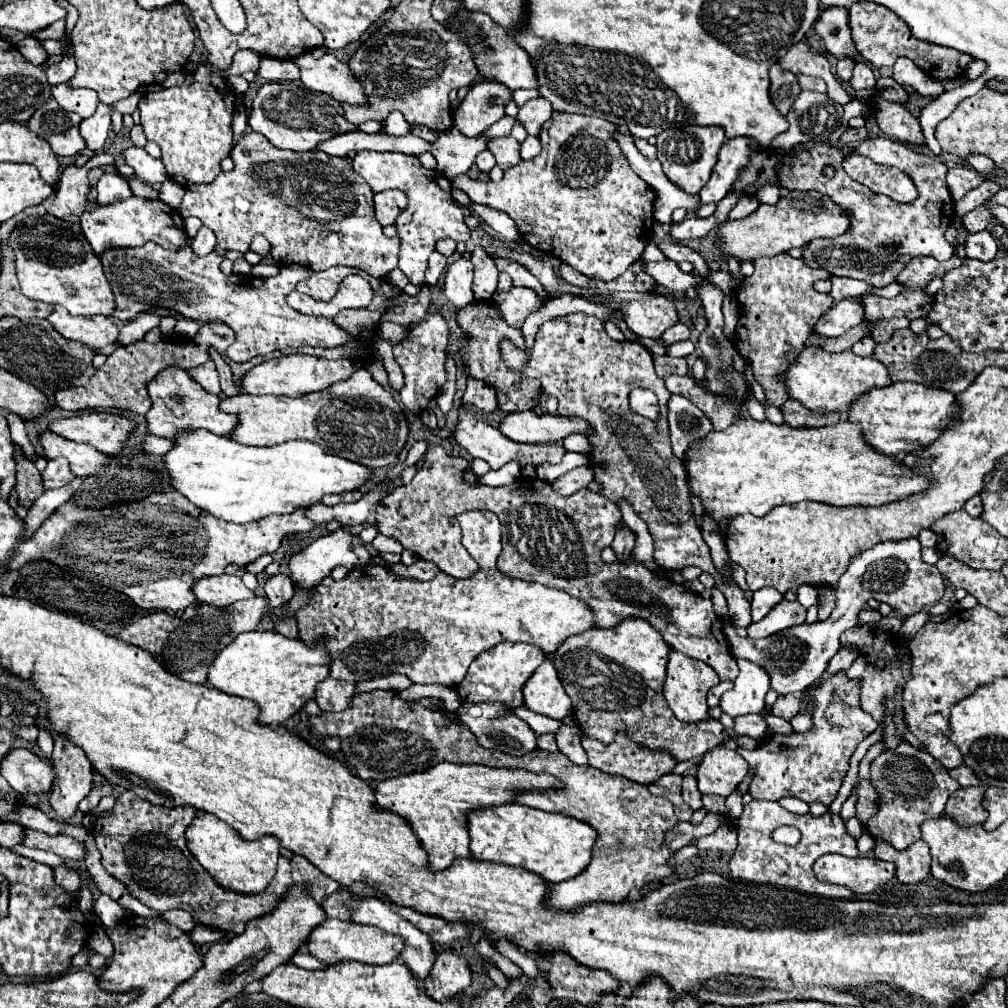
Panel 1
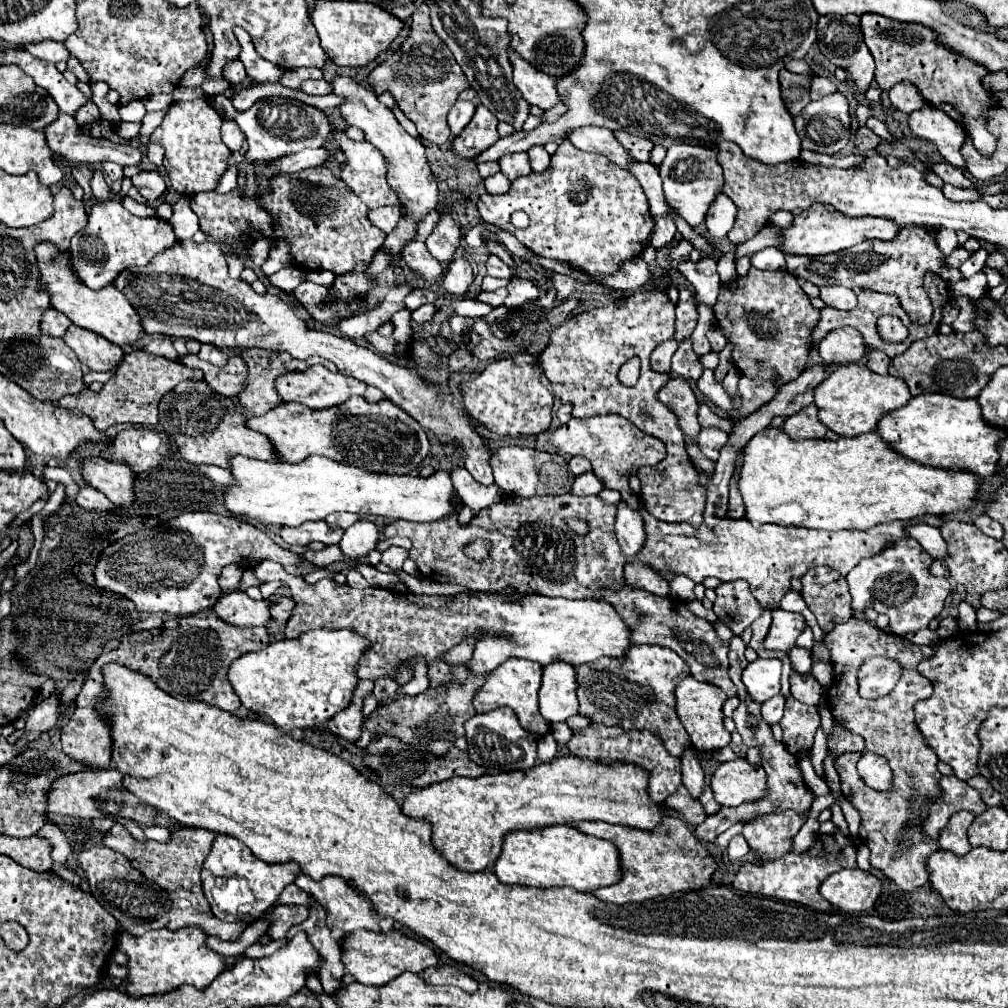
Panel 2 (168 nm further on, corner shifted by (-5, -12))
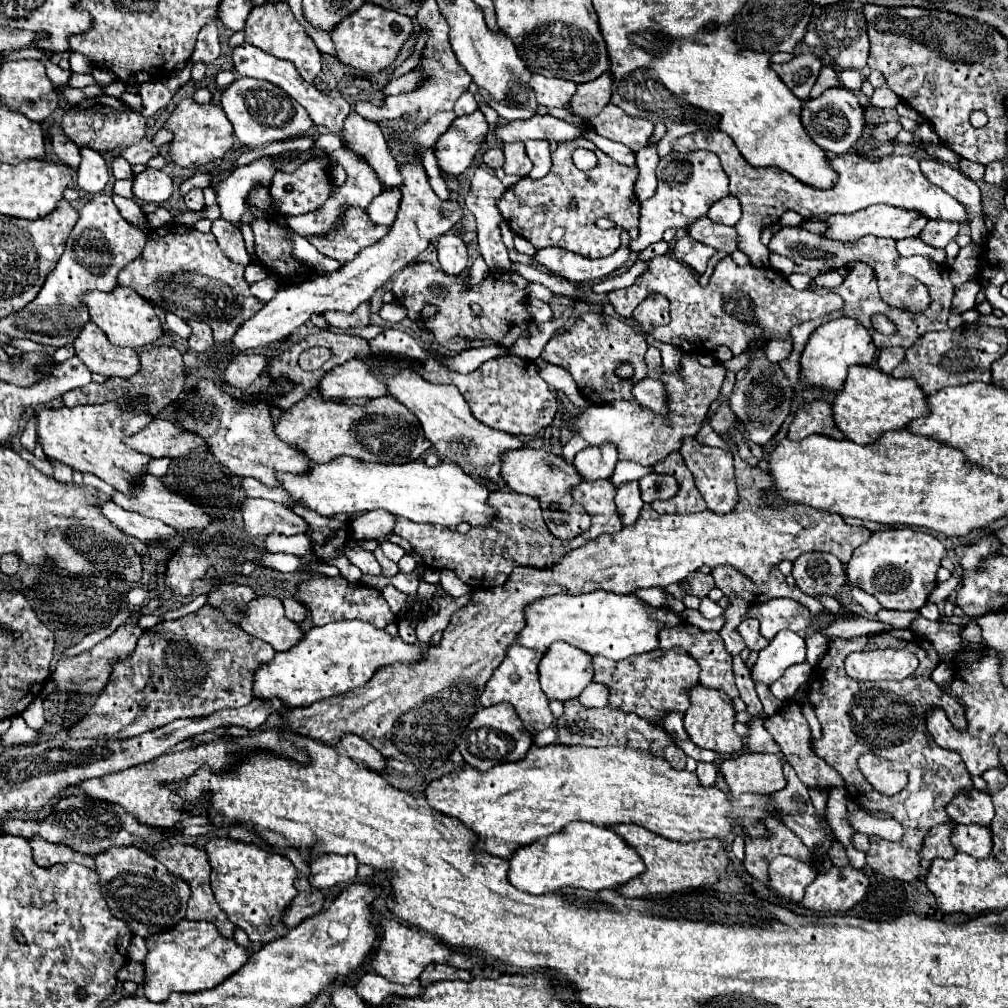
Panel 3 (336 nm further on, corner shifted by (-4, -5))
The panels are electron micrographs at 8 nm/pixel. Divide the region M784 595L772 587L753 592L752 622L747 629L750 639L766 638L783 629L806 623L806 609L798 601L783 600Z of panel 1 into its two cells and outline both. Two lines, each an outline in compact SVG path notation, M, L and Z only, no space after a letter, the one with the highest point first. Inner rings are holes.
M764 587L753 592L753 599L750 601L752 622L763 620L771 612L771 609L774 609L775 605L784 599L783 597L782 593L772 587Z
M781 600L759 622L751 622L747 629L750 639L766 638L783 629L806 623L806 609L798 601Z

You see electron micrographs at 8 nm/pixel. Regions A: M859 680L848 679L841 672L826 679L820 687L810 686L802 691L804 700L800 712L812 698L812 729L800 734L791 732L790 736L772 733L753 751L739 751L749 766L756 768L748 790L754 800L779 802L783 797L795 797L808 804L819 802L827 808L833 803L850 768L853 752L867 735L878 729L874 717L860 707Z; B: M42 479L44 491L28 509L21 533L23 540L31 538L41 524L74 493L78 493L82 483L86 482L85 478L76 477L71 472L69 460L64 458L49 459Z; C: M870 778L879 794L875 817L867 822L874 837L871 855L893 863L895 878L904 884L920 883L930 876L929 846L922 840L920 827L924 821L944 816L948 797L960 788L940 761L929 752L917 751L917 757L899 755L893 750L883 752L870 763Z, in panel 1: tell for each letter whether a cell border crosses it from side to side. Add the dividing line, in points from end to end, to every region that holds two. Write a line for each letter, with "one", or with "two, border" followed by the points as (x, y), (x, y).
A: one
B: two, border (76, 478), (66, 485), (44, 490)
C: two, border (874, 838), (882, 837), (898, 849), (905, 848), (919, 839), (921, 840)

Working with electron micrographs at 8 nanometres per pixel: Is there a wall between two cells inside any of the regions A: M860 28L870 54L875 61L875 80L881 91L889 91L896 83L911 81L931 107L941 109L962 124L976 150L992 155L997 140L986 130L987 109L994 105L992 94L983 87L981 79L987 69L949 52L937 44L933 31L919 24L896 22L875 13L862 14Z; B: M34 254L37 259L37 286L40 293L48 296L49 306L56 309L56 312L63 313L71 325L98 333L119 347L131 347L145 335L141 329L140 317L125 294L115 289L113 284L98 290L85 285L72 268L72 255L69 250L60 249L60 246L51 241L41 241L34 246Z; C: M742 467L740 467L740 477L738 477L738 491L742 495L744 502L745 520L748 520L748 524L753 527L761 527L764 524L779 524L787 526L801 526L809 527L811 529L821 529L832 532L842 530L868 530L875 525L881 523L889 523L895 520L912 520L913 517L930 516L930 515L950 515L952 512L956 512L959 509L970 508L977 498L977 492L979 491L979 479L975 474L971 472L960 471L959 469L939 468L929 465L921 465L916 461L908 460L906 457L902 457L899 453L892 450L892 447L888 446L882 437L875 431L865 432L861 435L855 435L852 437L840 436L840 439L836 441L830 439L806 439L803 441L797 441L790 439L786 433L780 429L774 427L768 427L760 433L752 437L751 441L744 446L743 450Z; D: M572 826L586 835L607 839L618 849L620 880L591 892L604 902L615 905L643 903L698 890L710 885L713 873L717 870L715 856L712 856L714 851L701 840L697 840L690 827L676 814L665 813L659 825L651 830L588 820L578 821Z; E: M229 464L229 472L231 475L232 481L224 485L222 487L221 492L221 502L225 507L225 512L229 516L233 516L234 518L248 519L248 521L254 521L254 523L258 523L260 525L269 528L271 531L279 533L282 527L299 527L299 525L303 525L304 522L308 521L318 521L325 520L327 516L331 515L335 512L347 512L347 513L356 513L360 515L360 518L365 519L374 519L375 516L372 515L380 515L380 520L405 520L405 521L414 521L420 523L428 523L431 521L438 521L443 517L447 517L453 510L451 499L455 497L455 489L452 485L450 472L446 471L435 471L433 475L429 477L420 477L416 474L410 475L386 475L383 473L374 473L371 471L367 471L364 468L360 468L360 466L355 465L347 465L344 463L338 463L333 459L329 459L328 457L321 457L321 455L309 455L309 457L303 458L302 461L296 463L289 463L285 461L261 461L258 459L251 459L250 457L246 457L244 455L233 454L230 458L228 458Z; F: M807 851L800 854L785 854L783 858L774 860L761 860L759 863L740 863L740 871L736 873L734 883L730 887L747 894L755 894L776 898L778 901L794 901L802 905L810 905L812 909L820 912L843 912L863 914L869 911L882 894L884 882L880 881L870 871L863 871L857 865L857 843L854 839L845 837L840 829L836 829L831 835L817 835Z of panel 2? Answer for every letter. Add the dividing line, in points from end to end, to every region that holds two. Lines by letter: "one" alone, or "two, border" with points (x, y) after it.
A: one
B: one
C: one
D: one
E: one
F: two, border (857, 868), (836, 870), (819, 885), (818, 891), (836, 910)

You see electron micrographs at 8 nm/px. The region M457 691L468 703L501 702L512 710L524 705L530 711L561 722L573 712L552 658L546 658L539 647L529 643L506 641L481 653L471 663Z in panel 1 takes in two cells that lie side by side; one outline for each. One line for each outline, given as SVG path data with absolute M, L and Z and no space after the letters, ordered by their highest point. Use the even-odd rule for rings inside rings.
M510 641L498 643L481 653L481 656L471 663L457 691L463 697L462 700L468 703L501 702L514 710L524 705L523 687L545 658L546 654L539 647L529 643Z
M545 658L523 687L524 706L561 721L573 712L571 699L558 678L552 658Z

